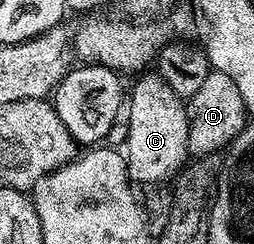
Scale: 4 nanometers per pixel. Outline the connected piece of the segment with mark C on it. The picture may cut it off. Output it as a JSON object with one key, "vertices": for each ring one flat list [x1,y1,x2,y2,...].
{"vertices":[[149,72,138,77,137,83,133,86,133,91,127,94,127,112,129,108,129,150,127,149,127,165,129,177,134,183,137,182,161,182,164,178,172,179,186,165,190,157,189,141,187,132,189,131,189,121,185,111,185,102,156,73]]}

